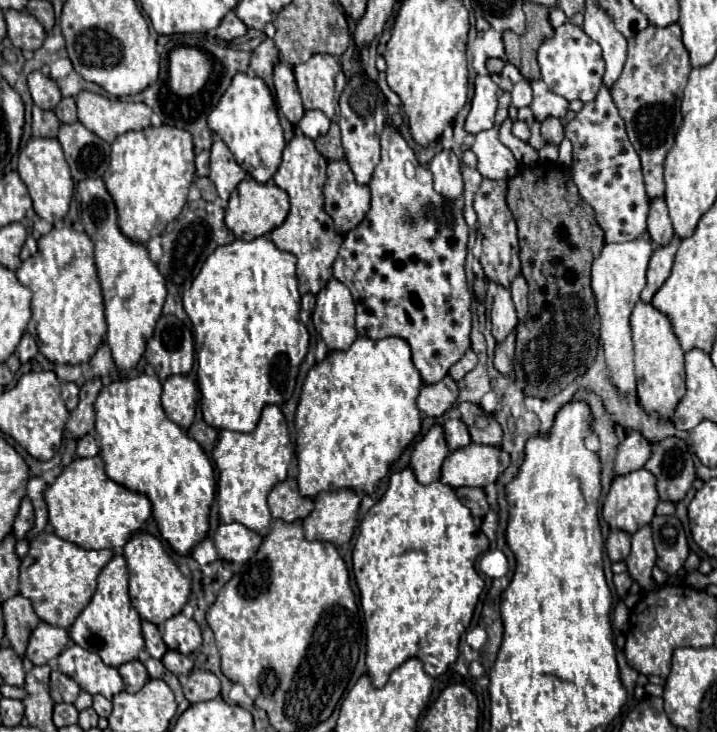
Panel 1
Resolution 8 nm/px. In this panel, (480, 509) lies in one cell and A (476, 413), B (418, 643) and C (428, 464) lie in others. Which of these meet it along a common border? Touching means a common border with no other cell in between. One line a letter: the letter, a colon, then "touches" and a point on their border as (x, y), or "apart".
A: apart
B: touches (464, 505)
C: apart

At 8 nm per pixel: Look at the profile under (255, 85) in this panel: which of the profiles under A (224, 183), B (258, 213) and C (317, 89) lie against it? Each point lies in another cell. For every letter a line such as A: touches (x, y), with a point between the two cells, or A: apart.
A: touches (234, 156)
B: touches (258, 181)
C: apart

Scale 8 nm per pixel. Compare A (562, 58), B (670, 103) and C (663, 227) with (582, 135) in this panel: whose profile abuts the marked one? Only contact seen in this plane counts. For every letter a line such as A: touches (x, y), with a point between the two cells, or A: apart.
A: touches (596, 95)
B: touches (631, 143)
C: touches (647, 216)

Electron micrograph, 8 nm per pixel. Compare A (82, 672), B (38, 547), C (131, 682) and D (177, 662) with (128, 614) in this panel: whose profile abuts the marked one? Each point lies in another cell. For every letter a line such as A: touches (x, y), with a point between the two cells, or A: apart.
A: touches (94, 653)
B: touches (94, 590)
C: touches (127, 661)
D: apart

